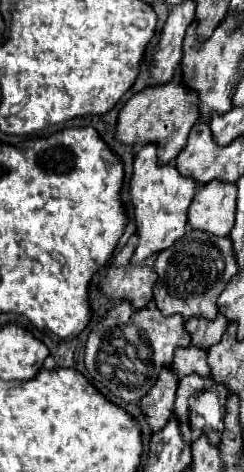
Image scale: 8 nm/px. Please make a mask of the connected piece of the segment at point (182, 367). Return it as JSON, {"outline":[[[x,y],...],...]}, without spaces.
{"outline":[[[196,347],[176,349],[170,369],[172,369],[172,373],[176,373],[176,379],[186,377],[188,373],[208,377],[210,369],[208,369],[208,363],[206,363],[206,349],[196,349]]]}

